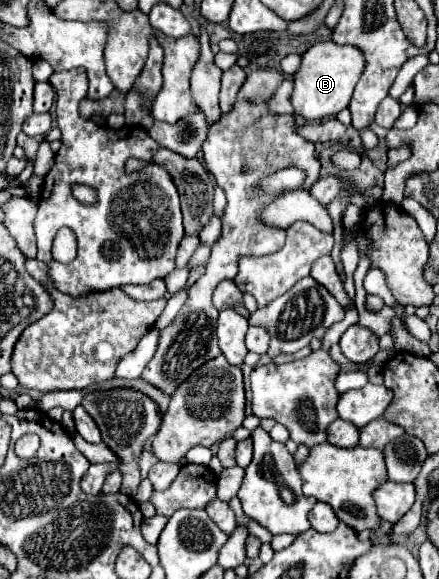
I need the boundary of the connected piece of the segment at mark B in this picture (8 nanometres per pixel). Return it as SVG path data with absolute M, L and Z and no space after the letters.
M331 40L313 44L303 54L301 68L293 80L295 88L291 94L291 102L293 102L295 114L301 114L303 118L309 118L309 120L335 116L337 112L349 106L355 84L359 82L363 70L365 70L365 56L361 50L357 50L357 46L349 46L349 44L341 46Z

